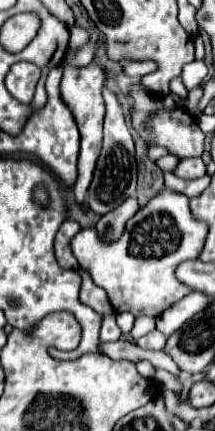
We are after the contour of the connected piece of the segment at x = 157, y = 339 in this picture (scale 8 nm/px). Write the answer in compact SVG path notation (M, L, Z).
M154 330L154 332L146 334L146 336L142 336L140 340L136 340L136 344L138 344L140 348L148 348L148 350L164 350L164 346L166 346L166 336L164 336L162 332Z

